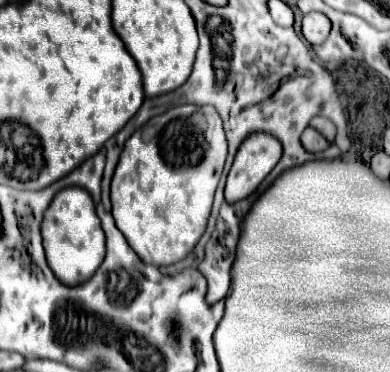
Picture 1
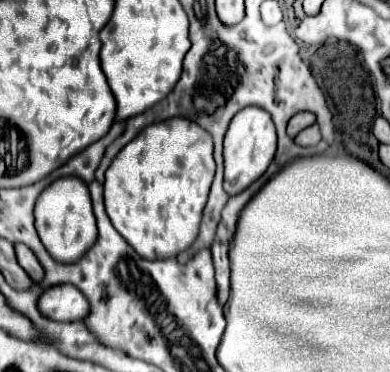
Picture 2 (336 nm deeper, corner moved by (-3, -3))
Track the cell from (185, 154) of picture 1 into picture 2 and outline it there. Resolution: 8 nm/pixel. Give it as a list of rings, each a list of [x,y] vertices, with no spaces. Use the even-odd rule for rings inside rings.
[[[183,117],[165,119],[145,127],[131,143],[127,143],[105,173],[105,209],[113,227],[121,237],[145,259],[169,259],[189,249],[199,235],[203,205],[215,177],[213,137],[199,123]]]

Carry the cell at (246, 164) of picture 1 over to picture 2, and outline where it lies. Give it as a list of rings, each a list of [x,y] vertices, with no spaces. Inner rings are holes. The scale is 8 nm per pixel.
[[[245,107],[241,109],[235,119],[231,121],[227,135],[225,135],[225,183],[227,195],[239,195],[245,191],[253,181],[257,181],[269,167],[277,147],[277,133],[271,121],[271,115],[259,107]]]

